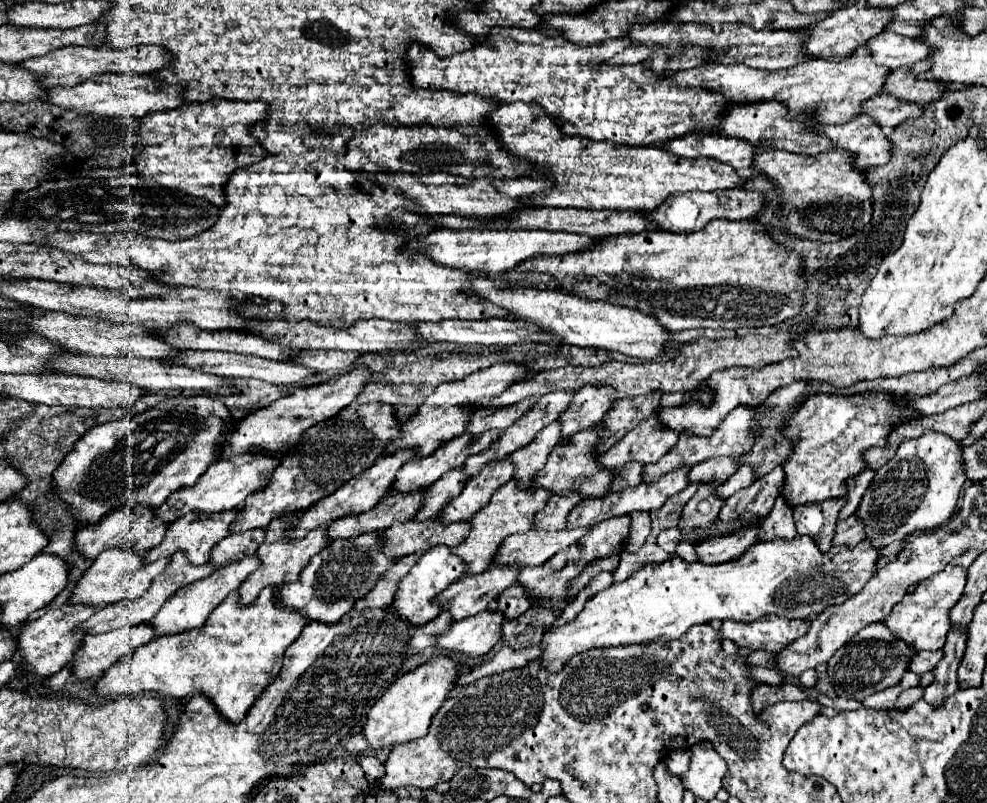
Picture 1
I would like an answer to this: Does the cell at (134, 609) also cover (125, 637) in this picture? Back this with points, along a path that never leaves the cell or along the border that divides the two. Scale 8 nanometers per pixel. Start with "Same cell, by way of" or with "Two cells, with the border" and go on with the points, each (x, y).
Two cells, with the border (83, 635), (103, 634), (106, 632), (110, 632), (110, 630), (134, 627), (139, 626), (141, 623), (147, 623)

